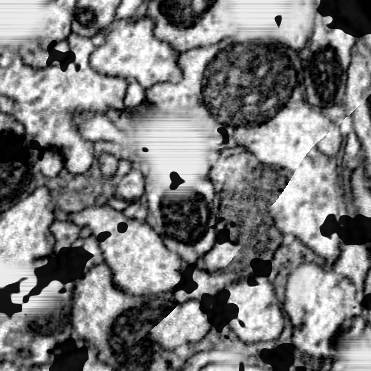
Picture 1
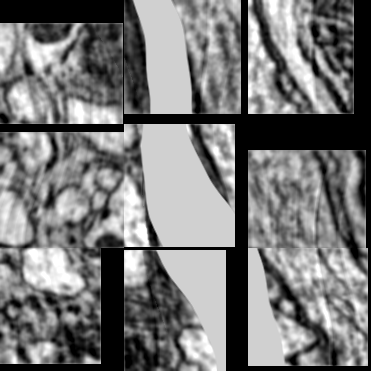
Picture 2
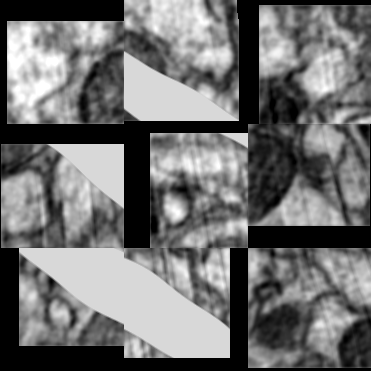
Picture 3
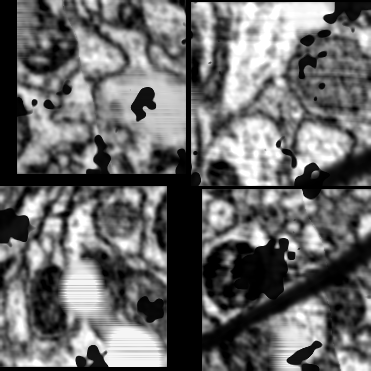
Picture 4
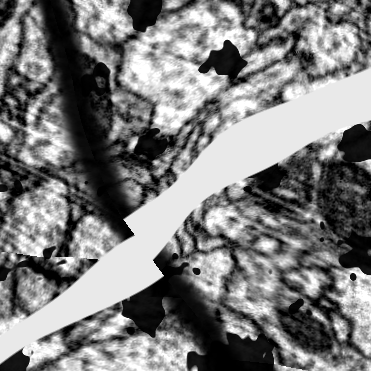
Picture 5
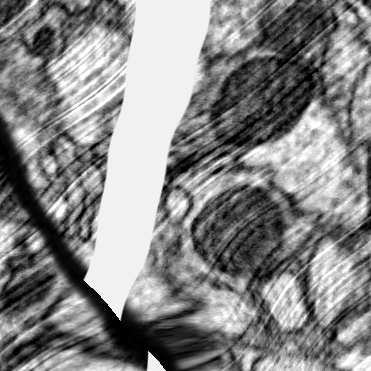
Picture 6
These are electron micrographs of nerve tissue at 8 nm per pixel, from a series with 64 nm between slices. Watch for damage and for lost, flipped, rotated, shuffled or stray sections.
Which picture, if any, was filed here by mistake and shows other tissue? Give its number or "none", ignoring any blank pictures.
2

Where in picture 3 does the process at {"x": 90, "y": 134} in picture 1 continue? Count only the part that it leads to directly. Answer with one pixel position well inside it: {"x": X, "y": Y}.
{"x": 188, "y": 160}

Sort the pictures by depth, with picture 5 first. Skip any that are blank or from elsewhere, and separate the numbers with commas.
5, 6, 3, 1, 4

